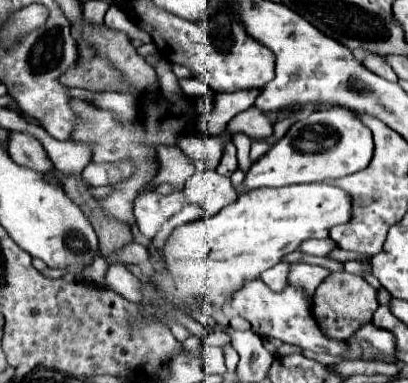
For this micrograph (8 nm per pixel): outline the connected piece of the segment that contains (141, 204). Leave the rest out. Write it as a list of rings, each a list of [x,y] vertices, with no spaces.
[[[148,191],[134,201],[134,217],[136,225],[146,237],[154,237],[156,231],[162,227],[166,219],[170,219],[176,213],[176,199],[186,199],[184,193],[170,193],[170,195],[158,195],[154,191]]]

